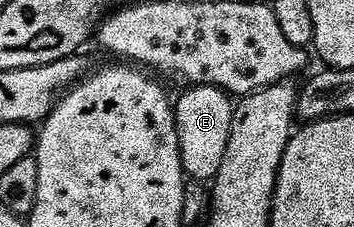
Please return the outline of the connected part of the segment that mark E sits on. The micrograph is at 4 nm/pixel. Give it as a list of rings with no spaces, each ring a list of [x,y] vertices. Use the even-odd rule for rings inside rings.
[[[192,86],[180,99],[175,99],[176,131],[182,156],[182,168],[193,182],[211,183],[226,160],[226,144],[230,144],[230,128],[234,102],[216,86]]]

